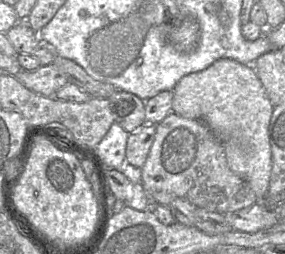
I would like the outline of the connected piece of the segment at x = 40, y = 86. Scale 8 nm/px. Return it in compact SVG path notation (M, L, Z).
M51 63L33 71L21 70L16 77L26 88L42 96L54 96L57 90L68 83L68 78Z

